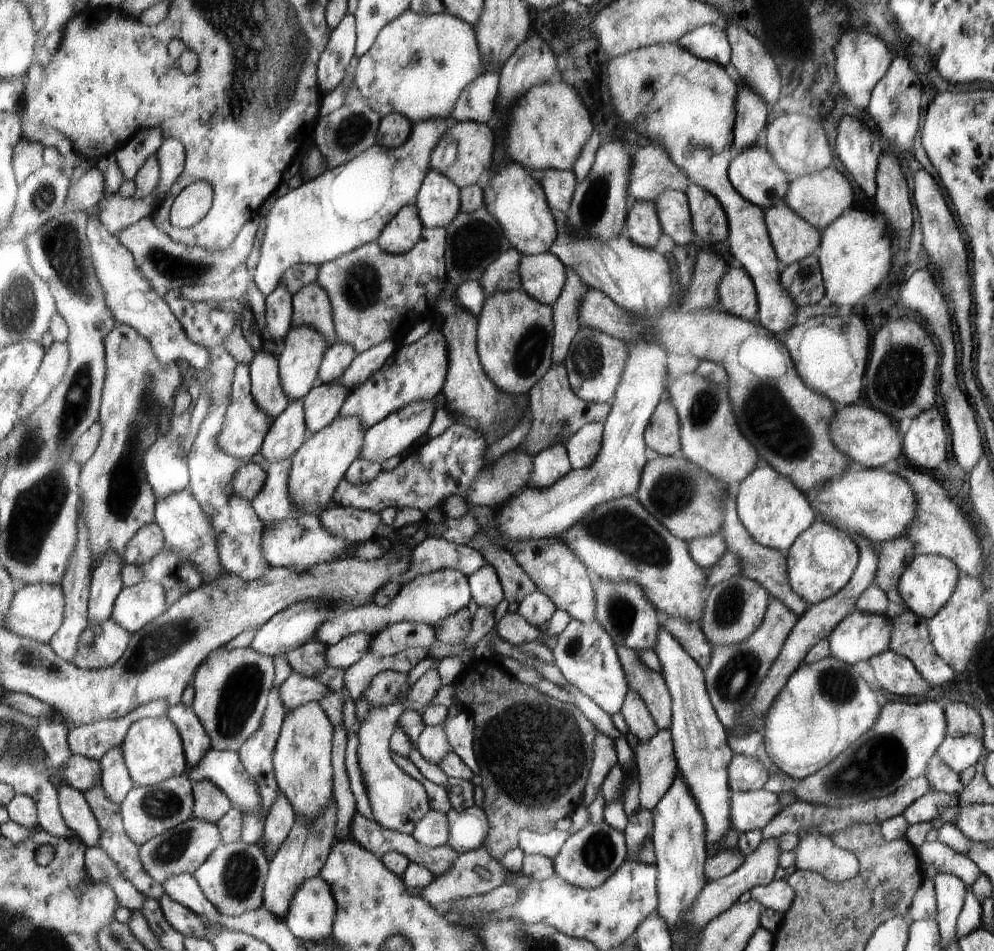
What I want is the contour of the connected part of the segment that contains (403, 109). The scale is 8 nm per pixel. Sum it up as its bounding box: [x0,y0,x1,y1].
[354,10,489,123]

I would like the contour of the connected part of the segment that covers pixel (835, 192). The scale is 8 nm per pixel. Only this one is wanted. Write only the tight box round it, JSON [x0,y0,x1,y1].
[784,167,854,231]

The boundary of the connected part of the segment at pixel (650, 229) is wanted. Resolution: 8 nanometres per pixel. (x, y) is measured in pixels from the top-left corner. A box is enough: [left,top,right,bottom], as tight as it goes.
[625,201,664,249]

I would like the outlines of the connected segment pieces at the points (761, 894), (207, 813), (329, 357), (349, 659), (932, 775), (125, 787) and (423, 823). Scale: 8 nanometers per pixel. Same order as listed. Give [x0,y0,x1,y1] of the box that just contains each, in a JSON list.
[[750,879,795,913],[195,781,233,823],[318,340,357,382],[327,633,375,670],[925,753,974,797],[101,744,136,804],[411,809,449,847]]

